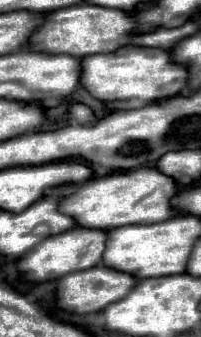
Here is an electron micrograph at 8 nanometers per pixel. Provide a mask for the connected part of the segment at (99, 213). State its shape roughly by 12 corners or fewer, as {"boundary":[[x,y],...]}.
{"boundary":[[153,167],[91,179],[59,203],[79,227],[161,223],[181,187]]}

